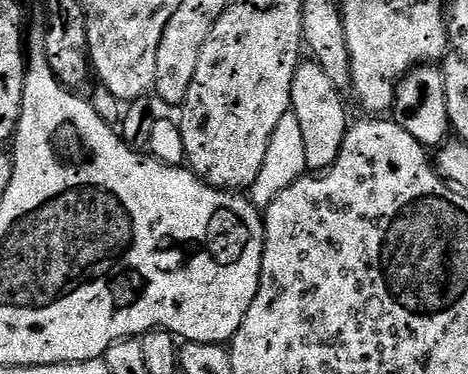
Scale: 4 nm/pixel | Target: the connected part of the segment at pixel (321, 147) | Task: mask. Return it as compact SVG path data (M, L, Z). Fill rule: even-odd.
M301 62L300 68L294 73L291 114L298 117L298 126L302 129L302 141L306 148L306 165L309 172L325 171L330 165L334 165L334 161L338 161L342 141L350 126L343 97L345 96L342 91L326 77L325 70L320 68L317 62Z

